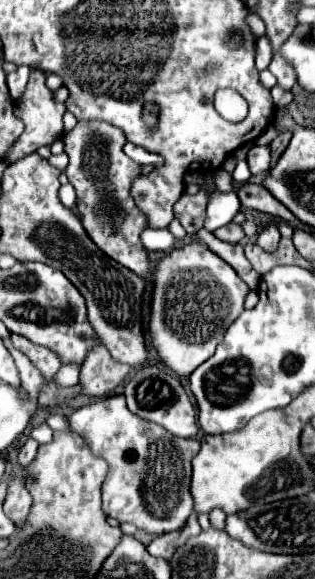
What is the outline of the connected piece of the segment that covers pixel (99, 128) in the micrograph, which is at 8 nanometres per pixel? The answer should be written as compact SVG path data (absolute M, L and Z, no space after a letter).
M79 122L71 132L65 134L63 142L69 156L65 174L77 192L77 210L89 238L93 238L93 242L109 258L123 264L137 276L147 274L149 258L139 240L141 230L147 228L147 220L133 204L133 198L129 198L131 182L139 178L141 172L139 164L135 164L123 152L123 144L127 142L125 134L107 122Z

